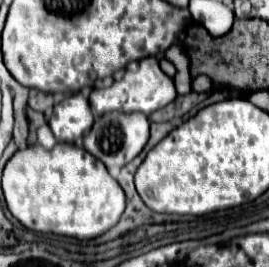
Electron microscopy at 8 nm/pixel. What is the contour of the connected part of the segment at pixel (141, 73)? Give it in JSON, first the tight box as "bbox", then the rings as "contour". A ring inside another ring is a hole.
{"bbox":[89,56,177,118],"contour":[[[149,56],[147,60],[139,62],[139,68],[135,72],[125,72],[125,76],[121,80],[115,80],[111,86],[107,88],[93,88],[91,96],[89,96],[89,104],[93,108],[93,114],[99,118],[105,112],[111,110],[121,110],[121,112],[143,112],[143,114],[151,114],[159,108],[165,108],[167,104],[171,104],[175,100],[177,92],[175,92],[175,84],[173,78],[169,78],[167,74],[163,74],[163,70],[159,68],[159,60],[155,56]]]}

